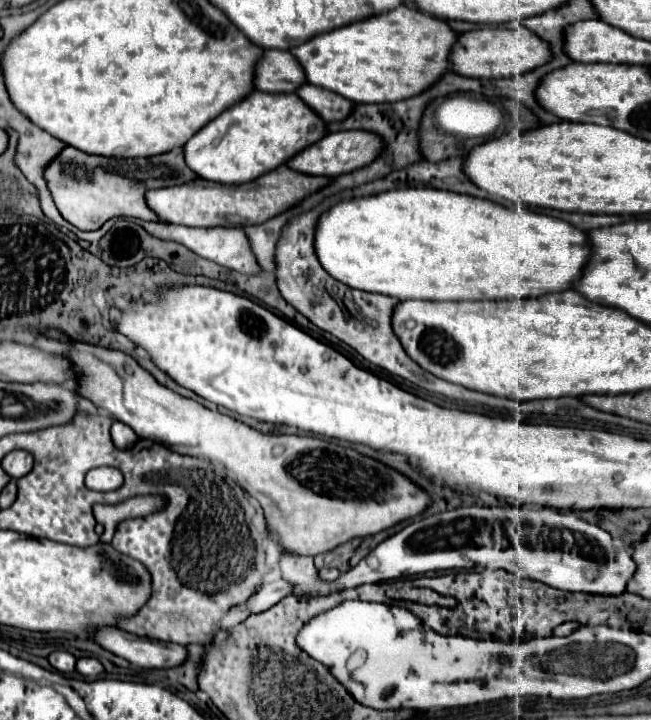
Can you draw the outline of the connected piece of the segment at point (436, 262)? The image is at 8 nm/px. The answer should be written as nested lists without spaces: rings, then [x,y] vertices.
[[[406,187],[378,195],[338,201],[324,211],[314,227],[314,253],[324,271],[352,289],[404,299],[464,301],[464,299],[528,299],[570,289],[586,263],[586,233],[562,219],[534,213],[526,207],[506,209],[486,199],[452,191]]]

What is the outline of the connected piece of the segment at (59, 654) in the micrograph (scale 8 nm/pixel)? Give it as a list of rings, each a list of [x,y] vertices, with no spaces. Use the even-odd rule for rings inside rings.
[[[54,651],[54,653],[48,655],[48,661],[60,673],[72,673],[74,671],[74,665],[76,665],[74,655],[70,655],[68,651]]]

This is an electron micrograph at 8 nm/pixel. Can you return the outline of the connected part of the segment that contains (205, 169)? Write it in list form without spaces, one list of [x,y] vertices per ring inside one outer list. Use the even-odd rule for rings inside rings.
[[[252,91],[238,105],[228,107],[206,123],[186,145],[186,165],[202,179],[218,183],[246,183],[286,163],[292,155],[316,143],[326,133],[326,123],[294,93]]]

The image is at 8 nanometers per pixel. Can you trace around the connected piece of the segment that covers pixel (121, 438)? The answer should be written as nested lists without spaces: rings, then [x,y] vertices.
[[[114,421],[114,423],[112,423],[110,433],[112,433],[112,441],[114,441],[114,445],[116,445],[118,449],[128,449],[128,447],[132,447],[132,445],[136,443],[134,431],[132,431],[128,425],[120,423],[120,421]]]

